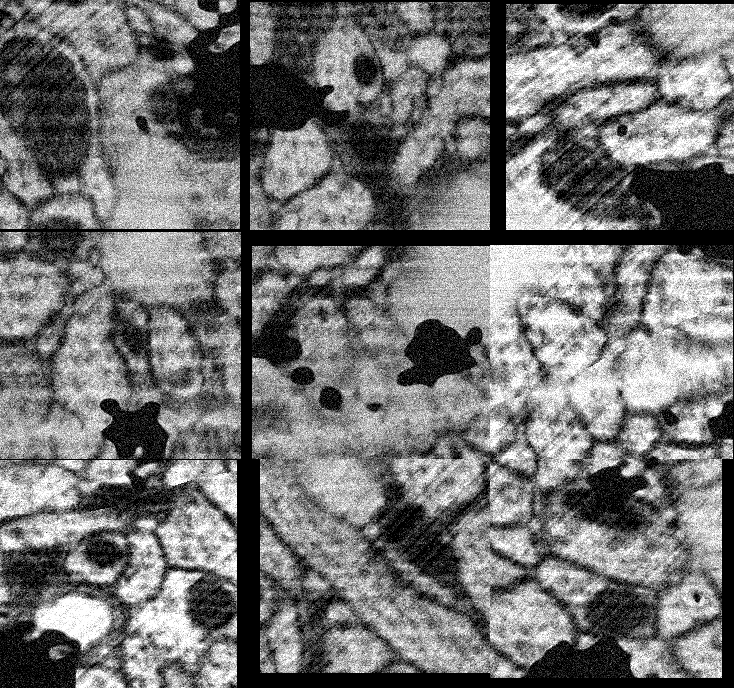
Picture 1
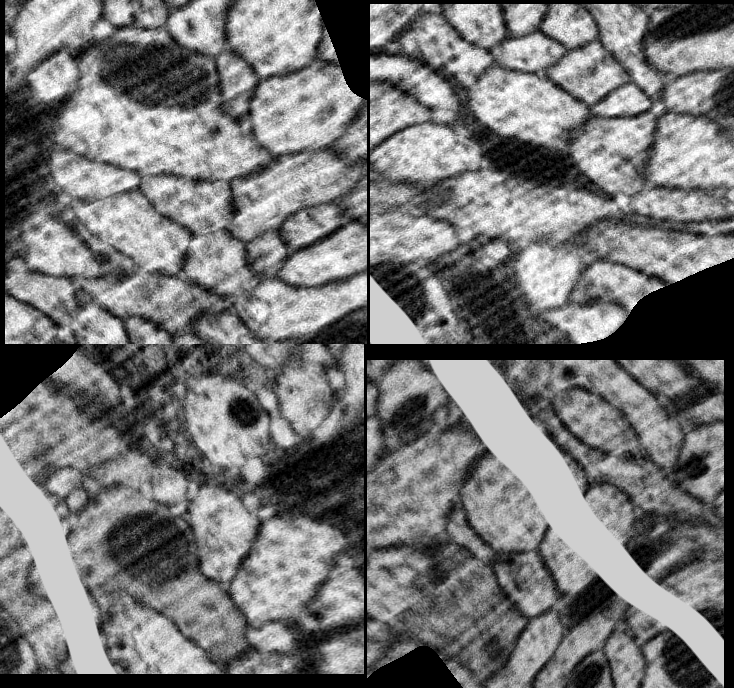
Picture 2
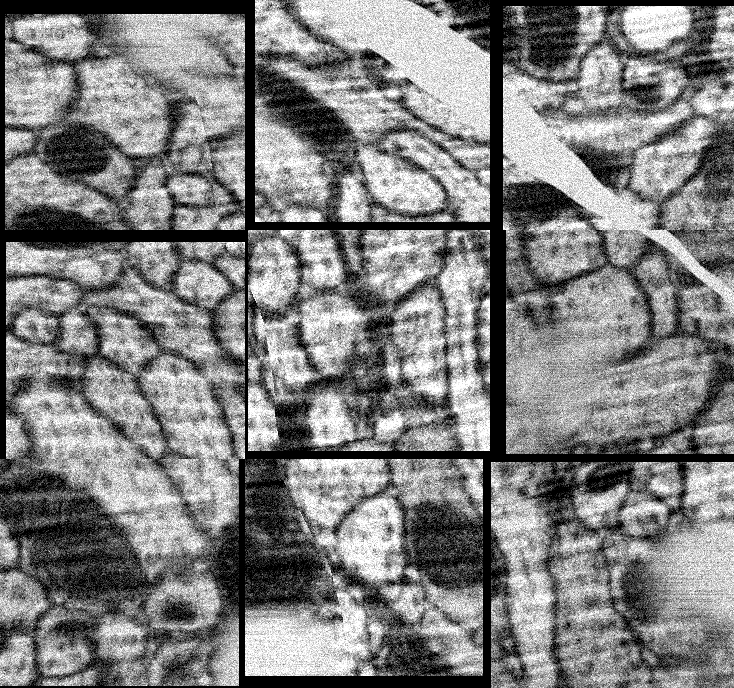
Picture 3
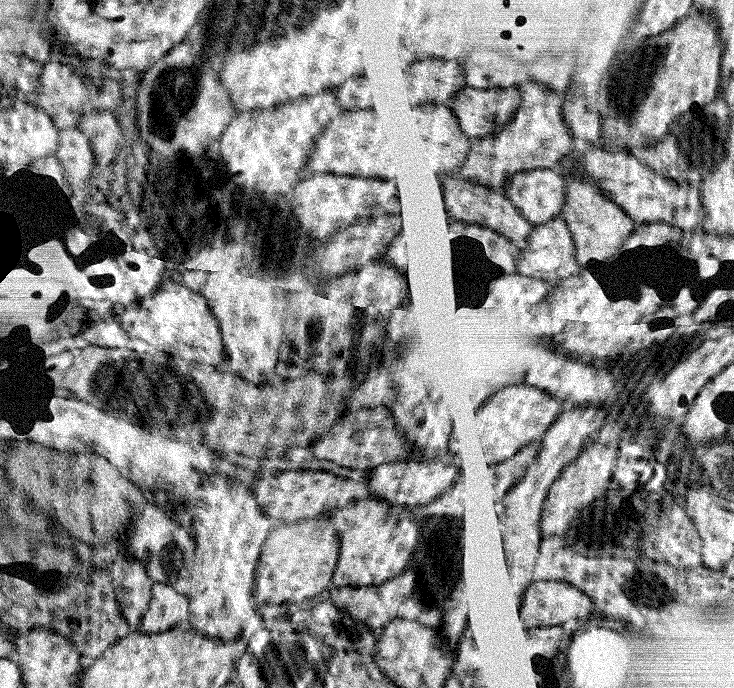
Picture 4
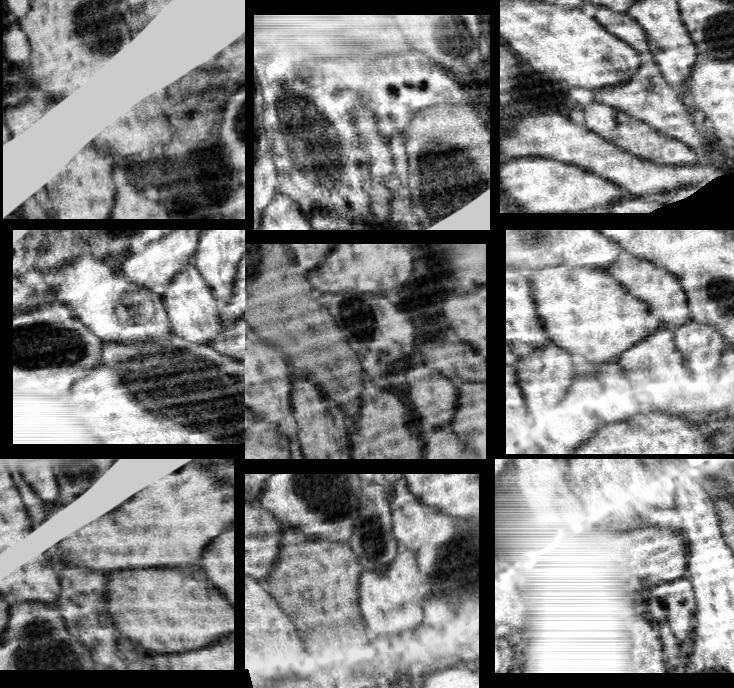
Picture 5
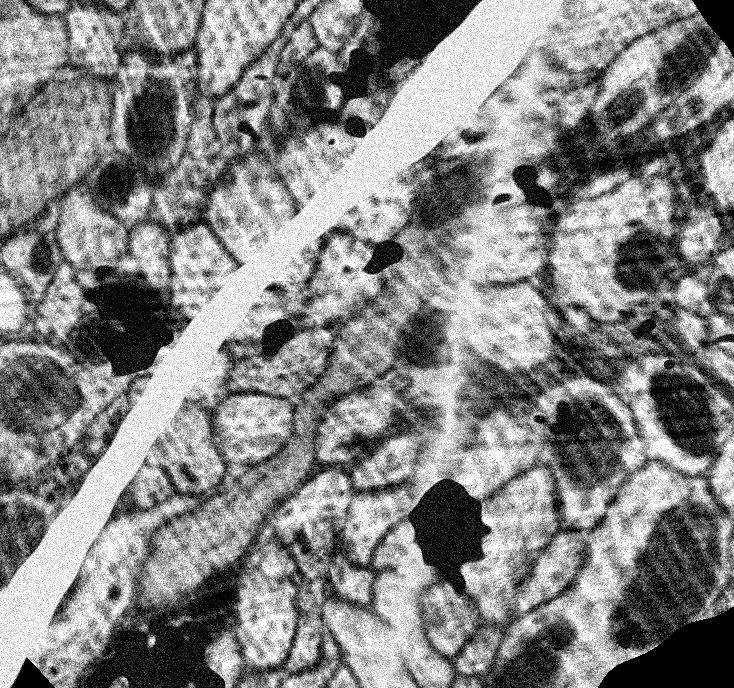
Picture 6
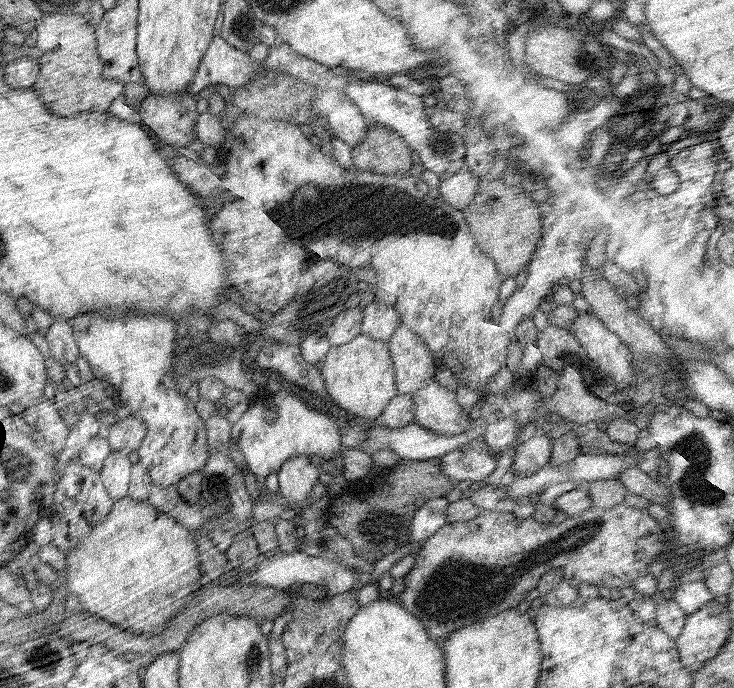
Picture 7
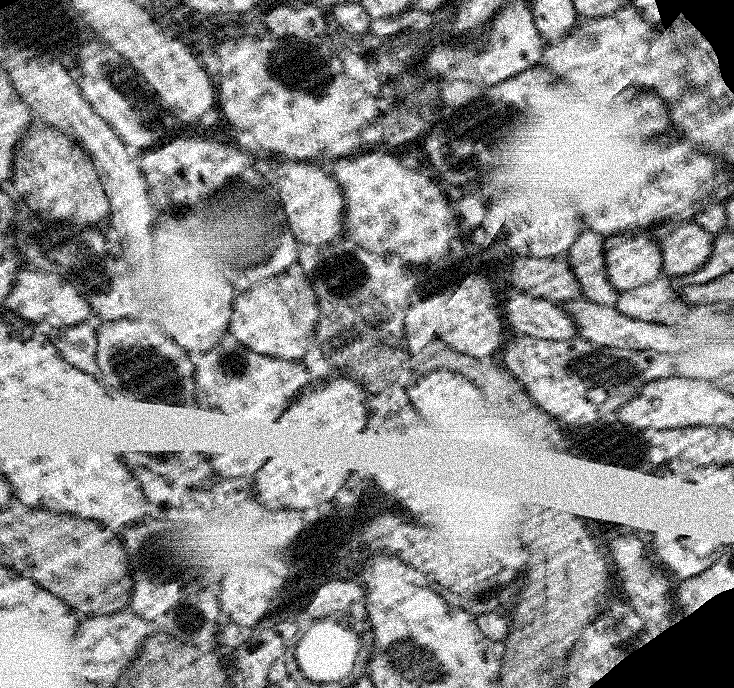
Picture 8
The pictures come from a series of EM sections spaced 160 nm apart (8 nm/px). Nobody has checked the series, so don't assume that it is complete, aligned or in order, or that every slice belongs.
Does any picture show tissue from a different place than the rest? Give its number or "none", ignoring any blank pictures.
7

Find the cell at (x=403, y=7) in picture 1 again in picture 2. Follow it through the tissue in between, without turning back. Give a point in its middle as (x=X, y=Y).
(x=268, y=345)

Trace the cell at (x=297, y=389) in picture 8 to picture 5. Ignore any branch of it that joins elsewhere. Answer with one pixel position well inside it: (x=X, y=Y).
(x=164, y=609)

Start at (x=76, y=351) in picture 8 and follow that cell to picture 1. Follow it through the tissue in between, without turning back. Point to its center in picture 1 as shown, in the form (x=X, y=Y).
(x=7, y=224)

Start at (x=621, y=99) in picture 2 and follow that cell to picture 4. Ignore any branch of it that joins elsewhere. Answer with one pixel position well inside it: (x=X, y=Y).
(x=647, y=236)

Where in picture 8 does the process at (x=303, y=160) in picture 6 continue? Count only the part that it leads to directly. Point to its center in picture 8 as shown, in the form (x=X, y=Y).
(x=196, y=308)

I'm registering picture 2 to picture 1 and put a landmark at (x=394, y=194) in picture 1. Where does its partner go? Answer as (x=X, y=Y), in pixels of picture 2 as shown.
(x=326, y=513)

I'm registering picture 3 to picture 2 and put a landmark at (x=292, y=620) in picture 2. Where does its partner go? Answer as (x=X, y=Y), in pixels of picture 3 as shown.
(x=378, y=431)

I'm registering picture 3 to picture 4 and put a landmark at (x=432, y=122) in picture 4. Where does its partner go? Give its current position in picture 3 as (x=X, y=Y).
(x=143, y=384)

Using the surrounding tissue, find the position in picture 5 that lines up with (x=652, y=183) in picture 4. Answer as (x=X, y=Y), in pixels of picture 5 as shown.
(x=662, y=20)

